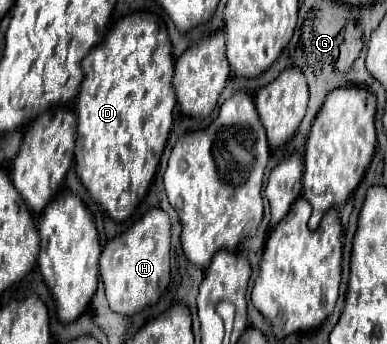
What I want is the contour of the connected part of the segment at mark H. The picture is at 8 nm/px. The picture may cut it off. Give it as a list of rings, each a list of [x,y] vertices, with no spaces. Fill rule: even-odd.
[[[152,207],[140,221],[136,221],[128,231],[110,239],[100,255],[100,279],[104,283],[104,293],[110,309],[120,315],[134,315],[146,305],[156,303],[170,283],[170,217],[160,207]]]

